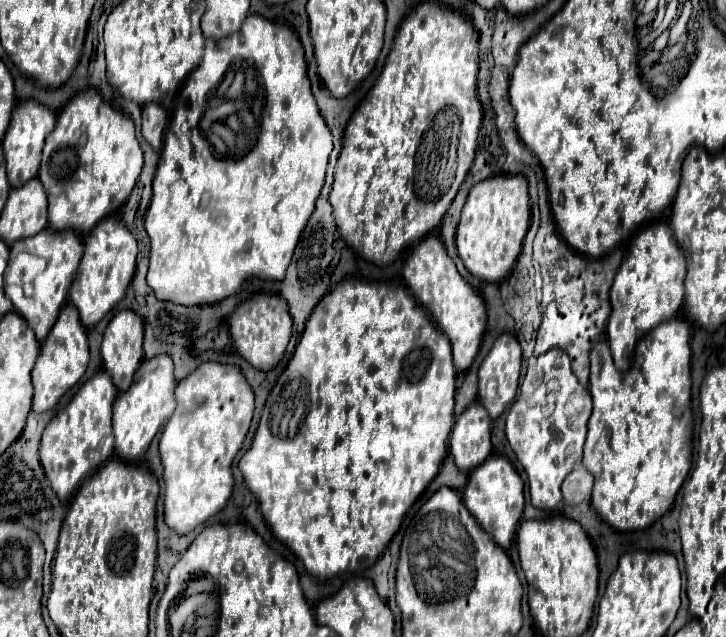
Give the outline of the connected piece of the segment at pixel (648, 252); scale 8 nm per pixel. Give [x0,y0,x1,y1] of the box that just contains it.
[607,224,687,372]

